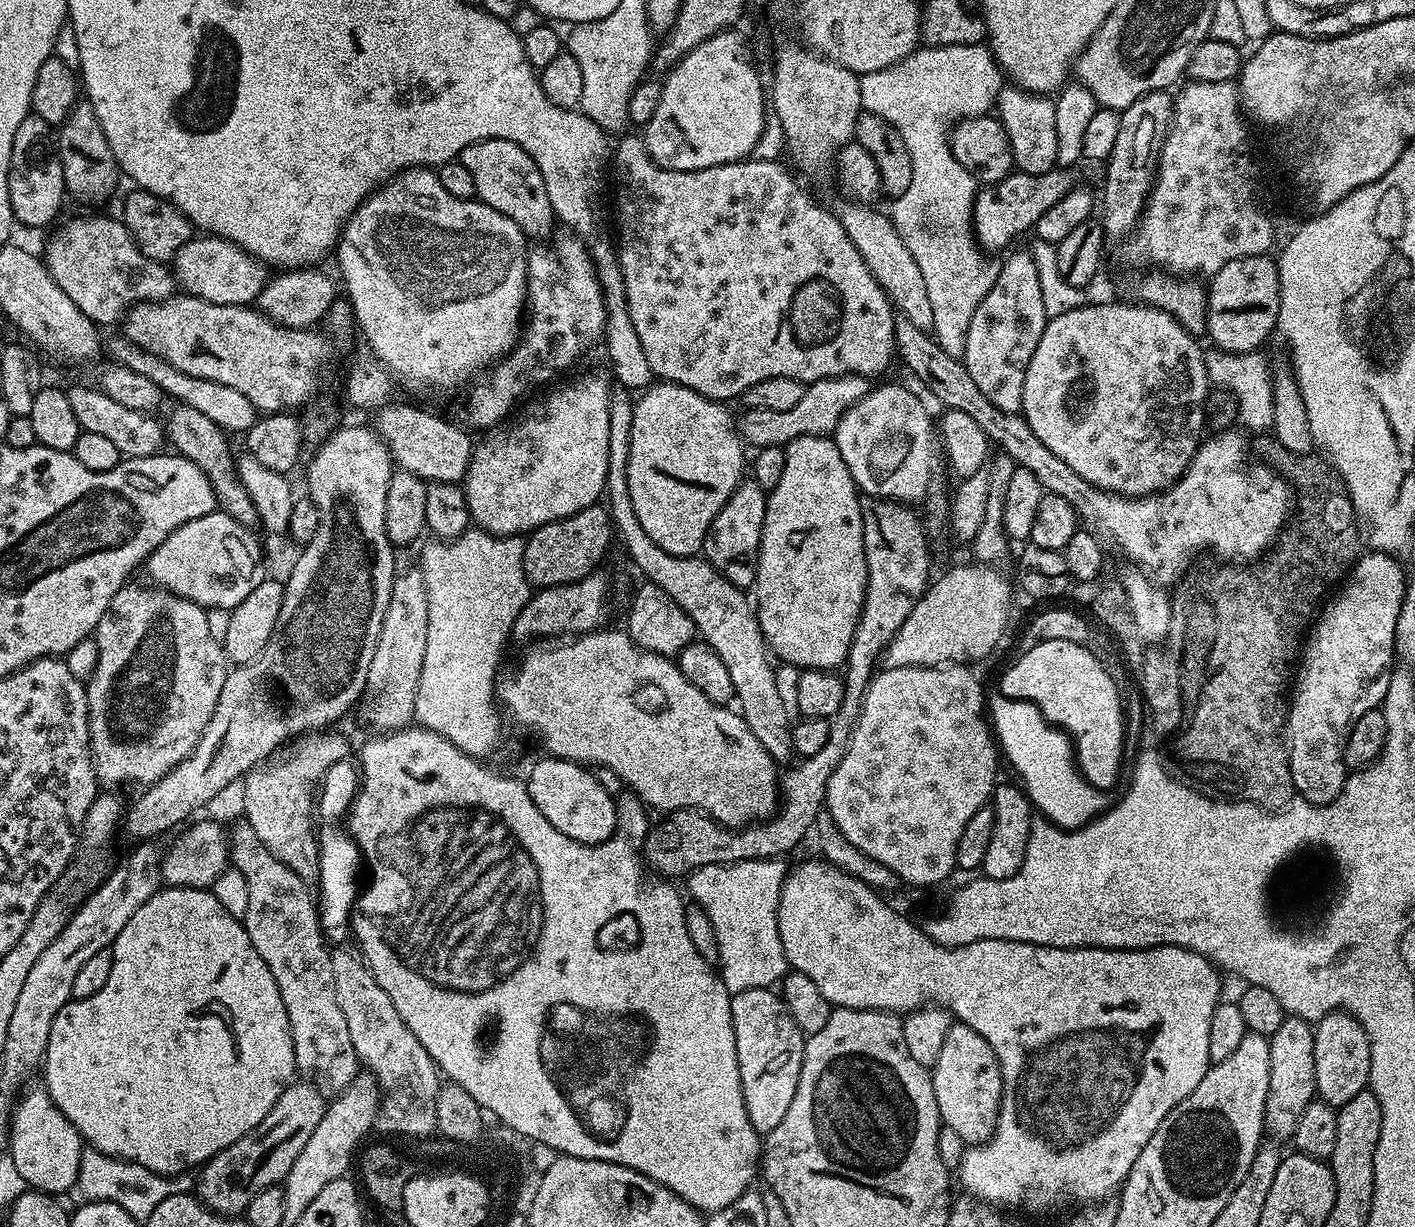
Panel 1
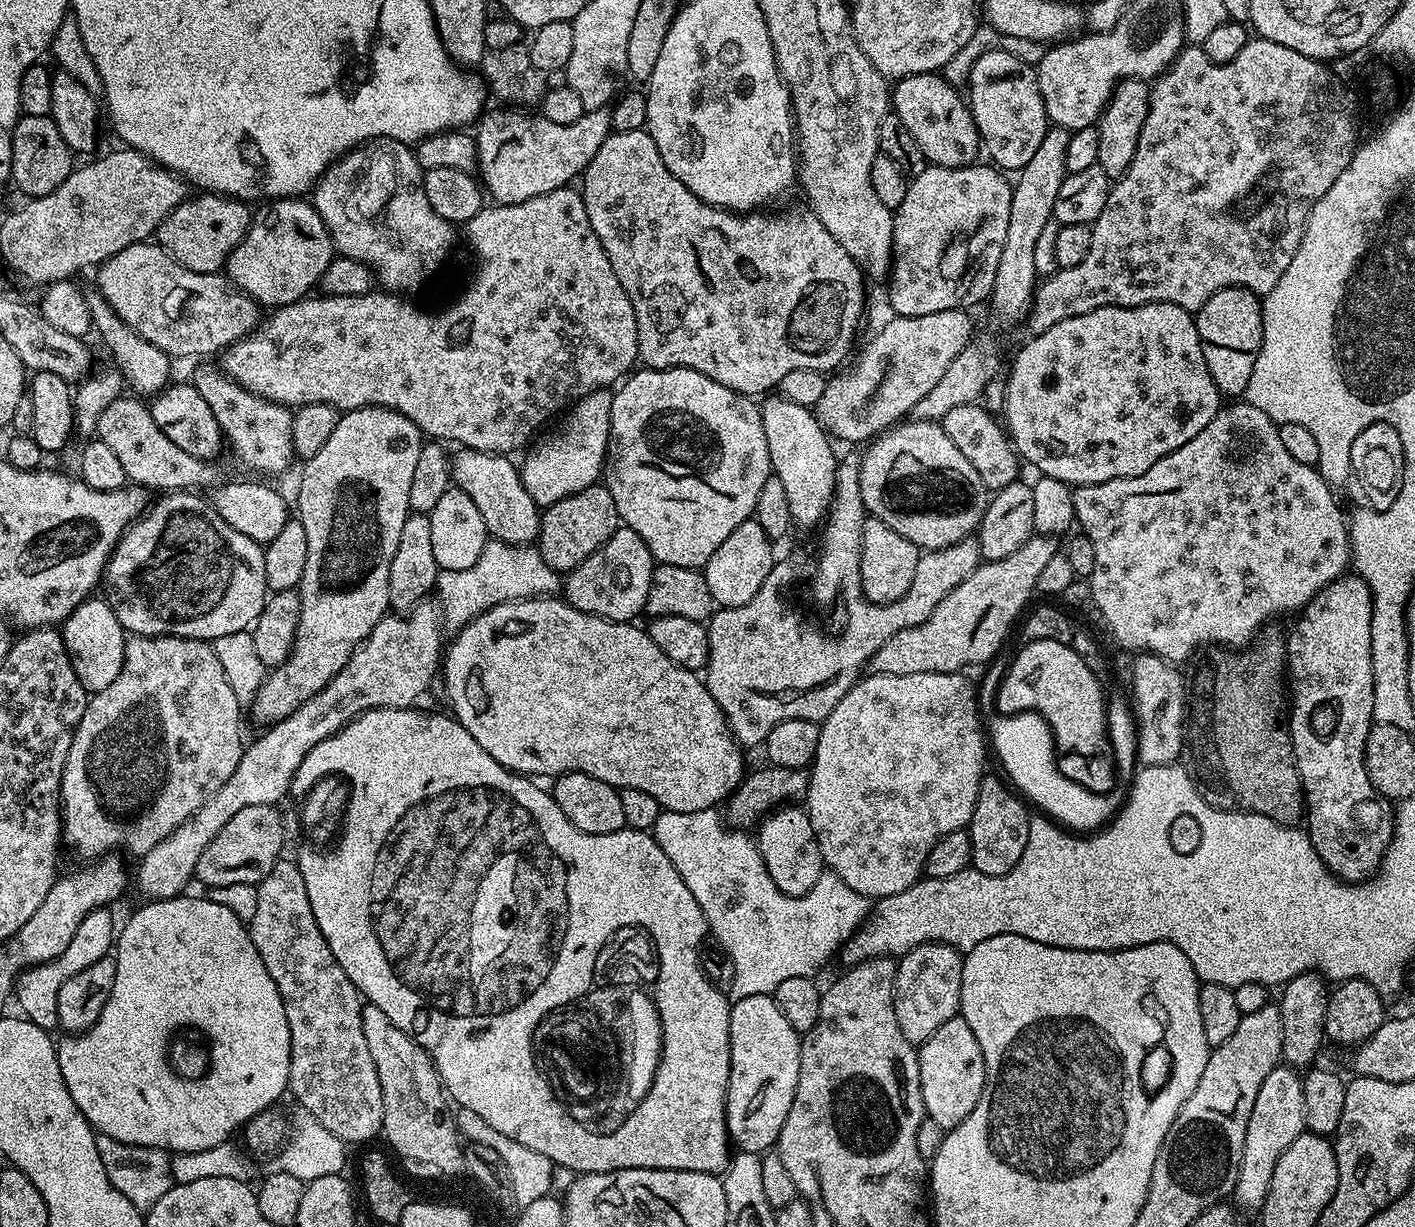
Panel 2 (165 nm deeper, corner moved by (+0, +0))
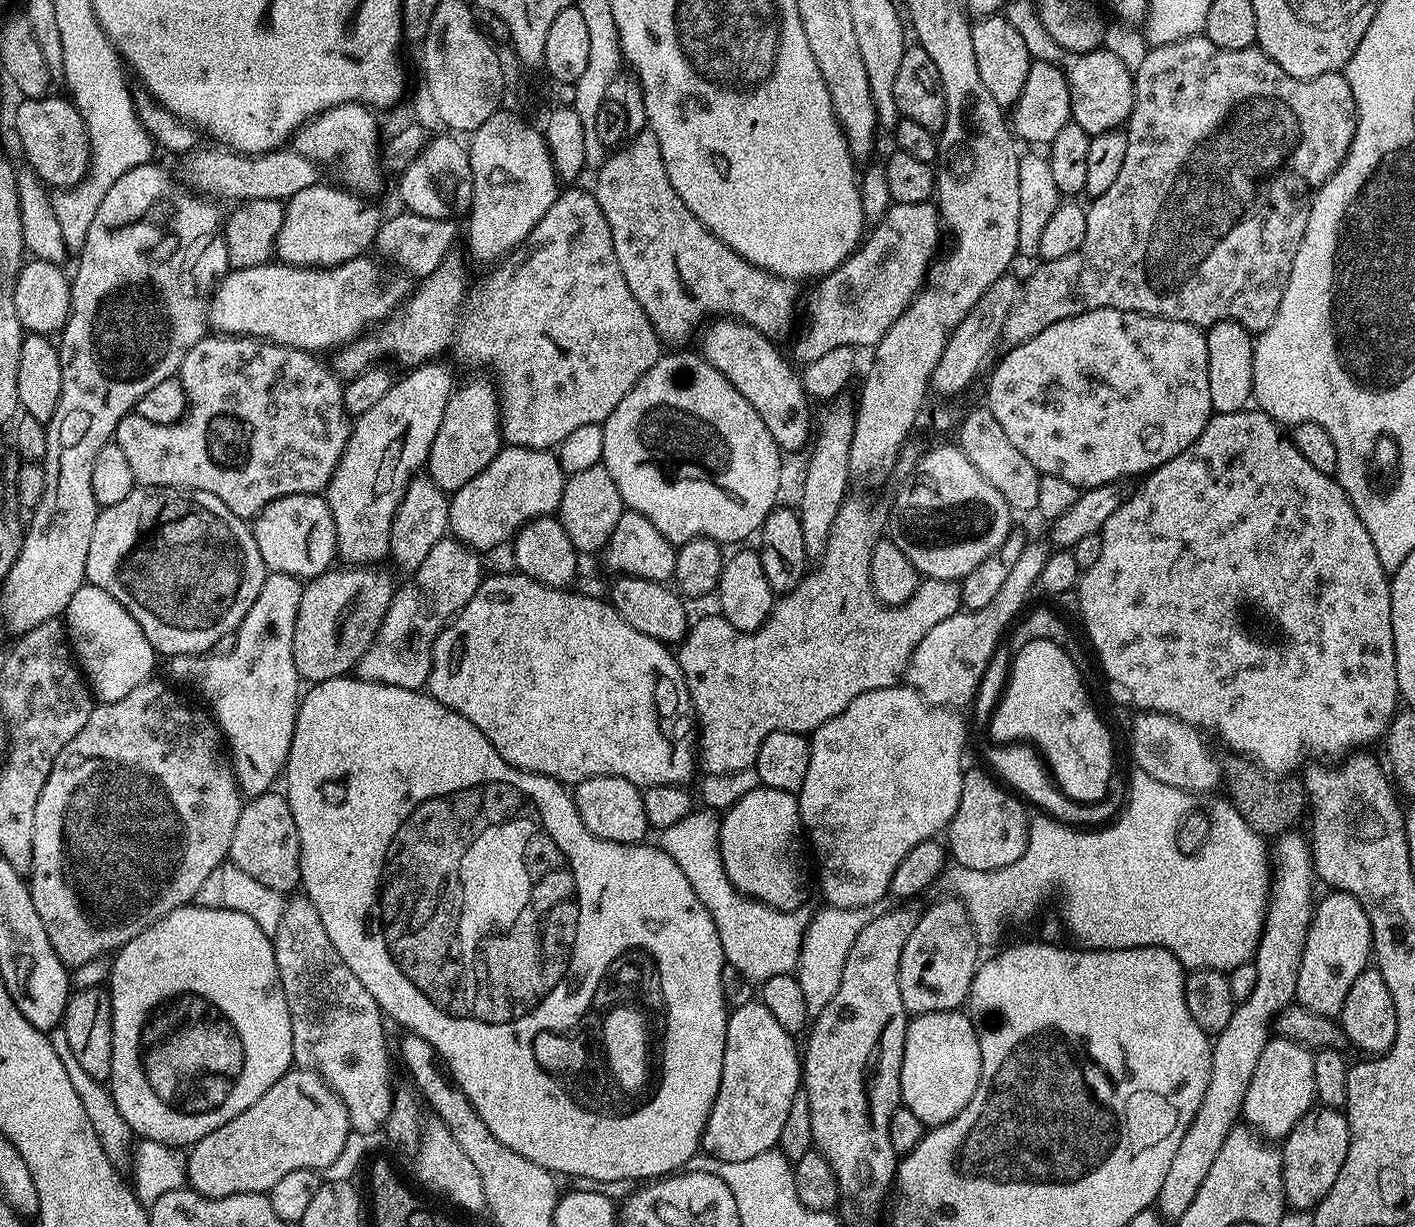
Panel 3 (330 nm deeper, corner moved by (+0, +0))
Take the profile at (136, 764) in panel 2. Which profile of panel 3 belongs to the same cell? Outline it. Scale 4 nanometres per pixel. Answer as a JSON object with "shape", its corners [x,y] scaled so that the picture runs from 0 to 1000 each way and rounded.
{"shape":[[[105,553],[89,569],[80,574],[69,573],[65,578],[64,585],[61,585],[61,592],[47,605],[47,608],[41,615],[38,624],[35,628],[35,634],[33,634],[33,641],[30,641],[30,647],[27,647],[27,657],[24,657],[24,691],[21,711],[19,715],[21,740],[25,749],[30,751],[30,758],[33,758],[33,764],[35,764],[38,777],[53,791],[64,782],[81,777],[92,764],[98,764],[100,758],[109,755],[117,745],[135,738],[138,734],[140,725],[146,715],[161,701],[163,683],[165,683],[165,673],[168,673],[168,663],[171,658],[171,646],[167,641],[167,632],[164,630],[157,597],[152,587],[143,576],[138,577],[136,574],[130,574],[130,570],[121,561],[118,553]]]}

